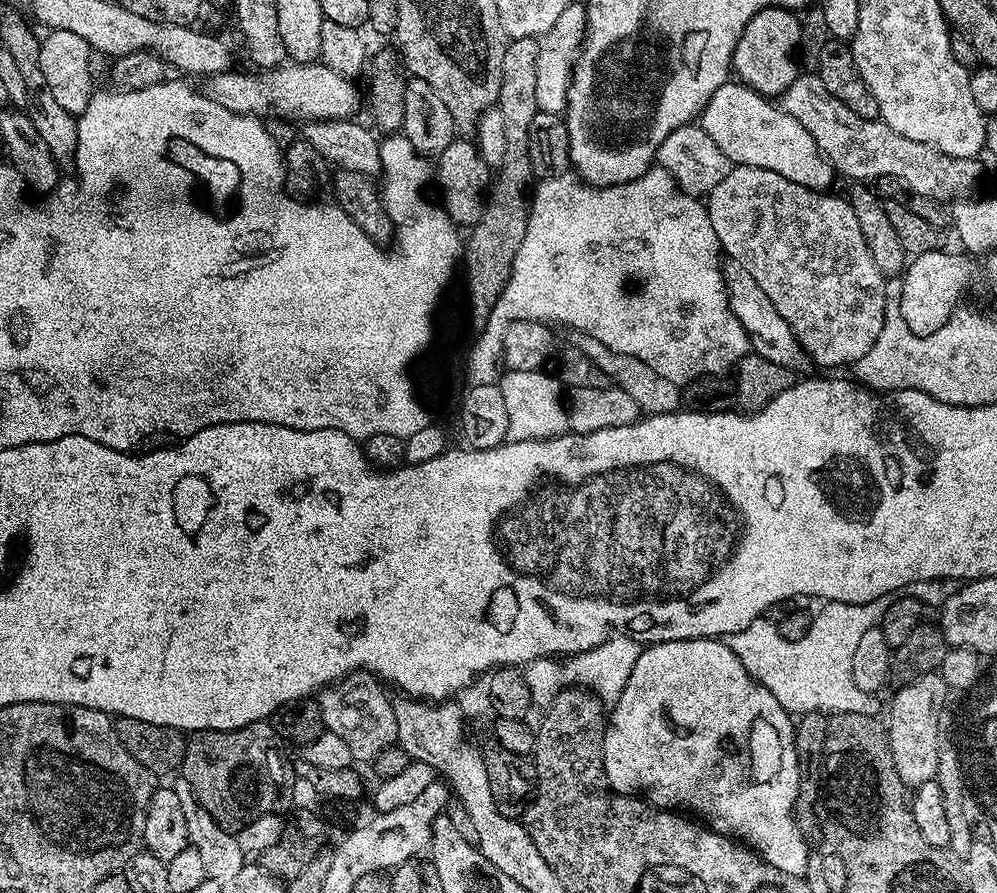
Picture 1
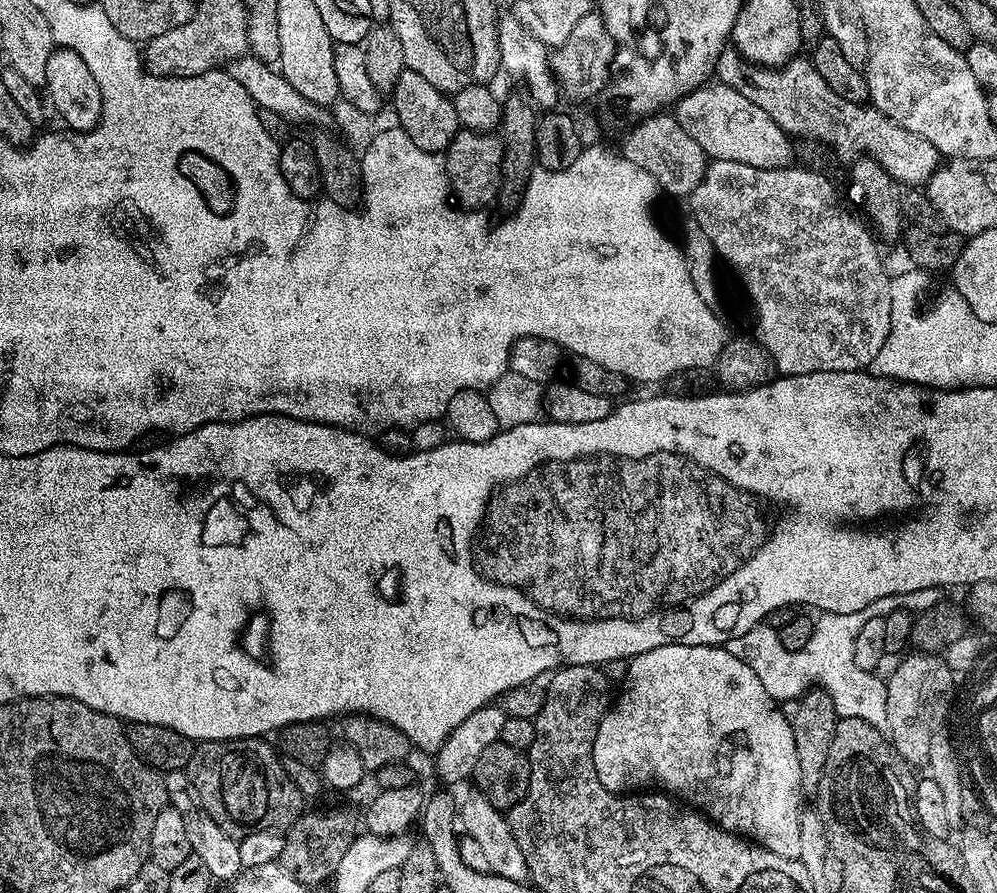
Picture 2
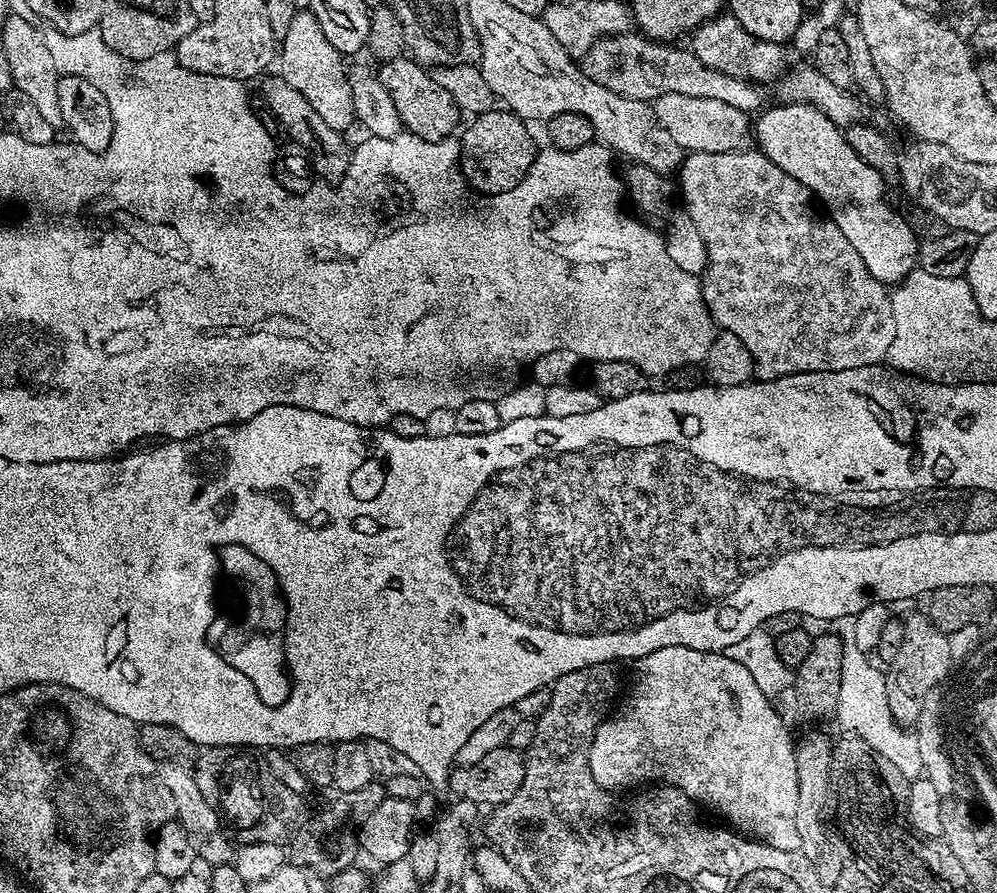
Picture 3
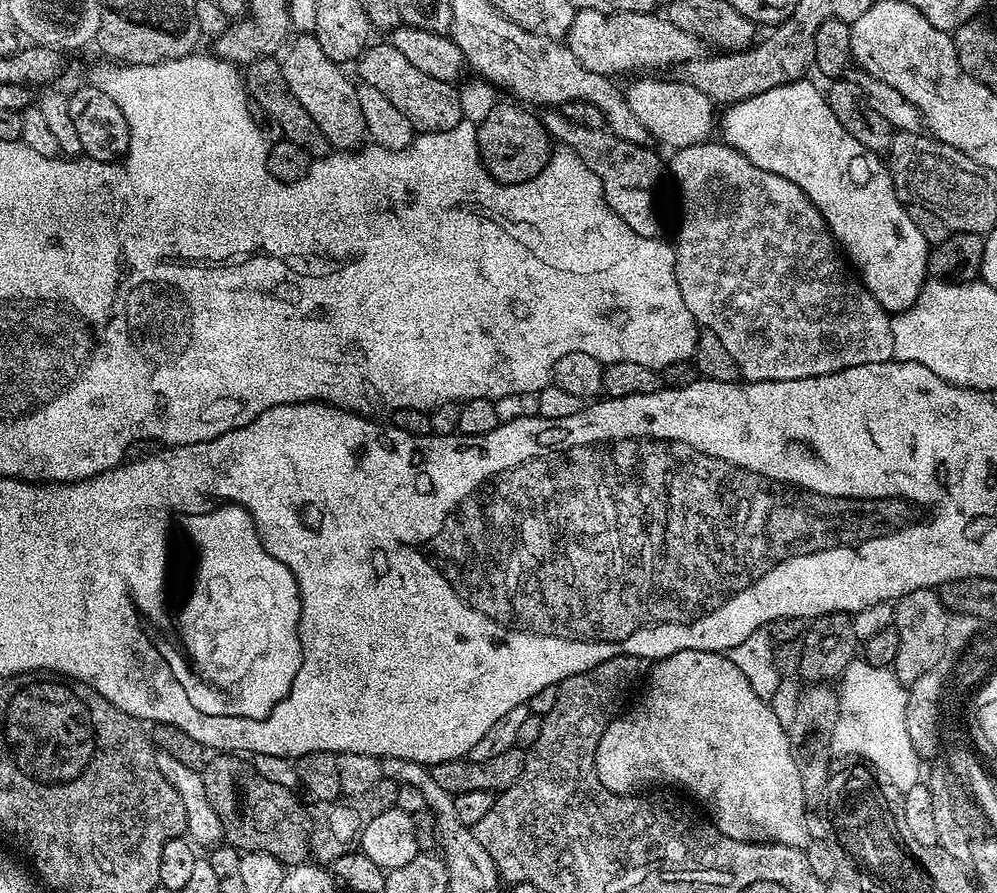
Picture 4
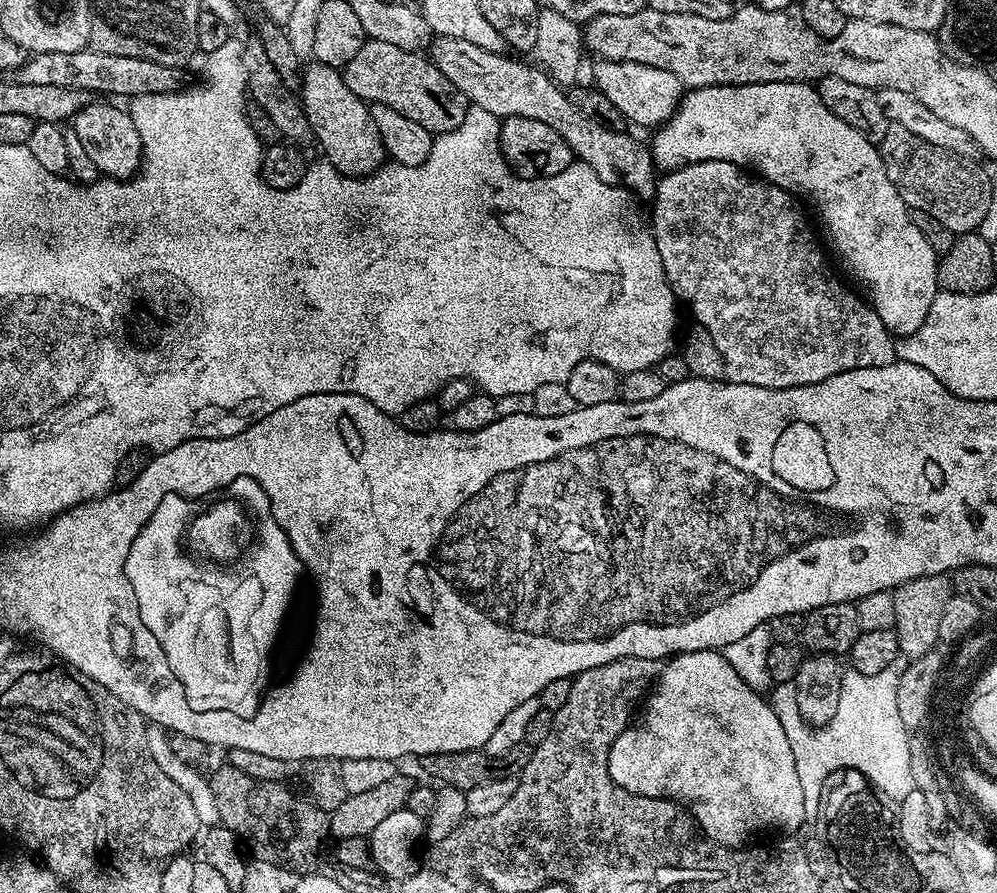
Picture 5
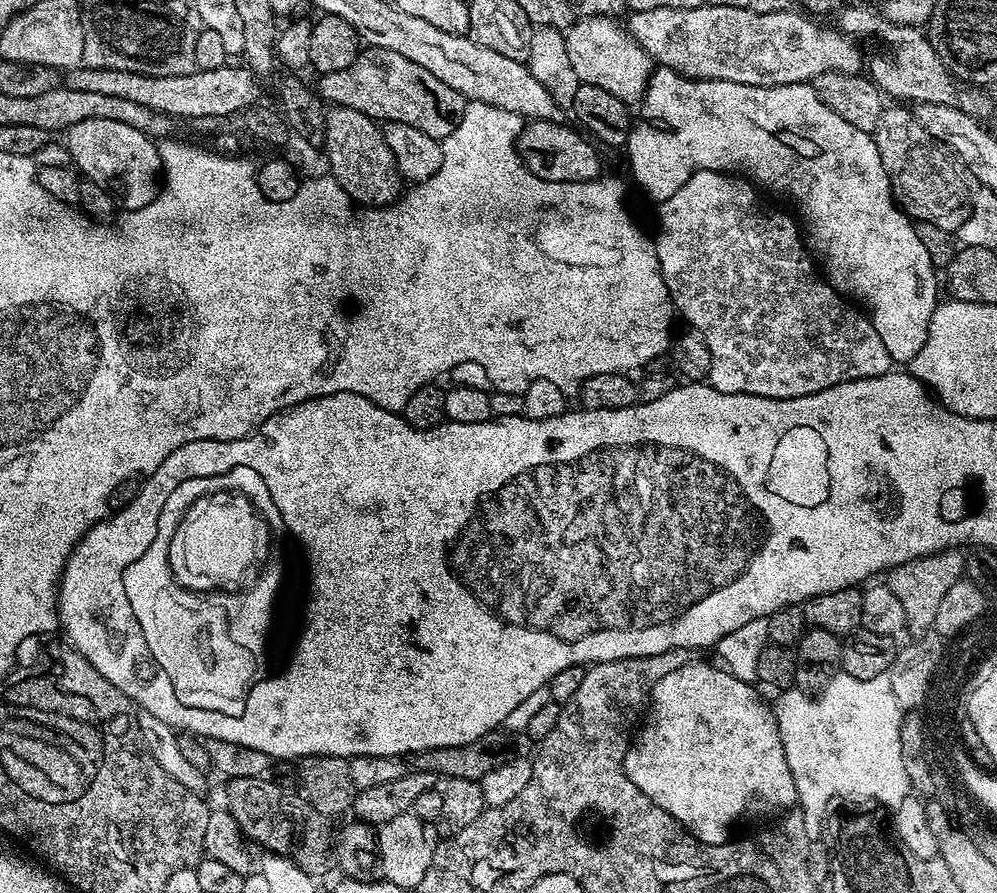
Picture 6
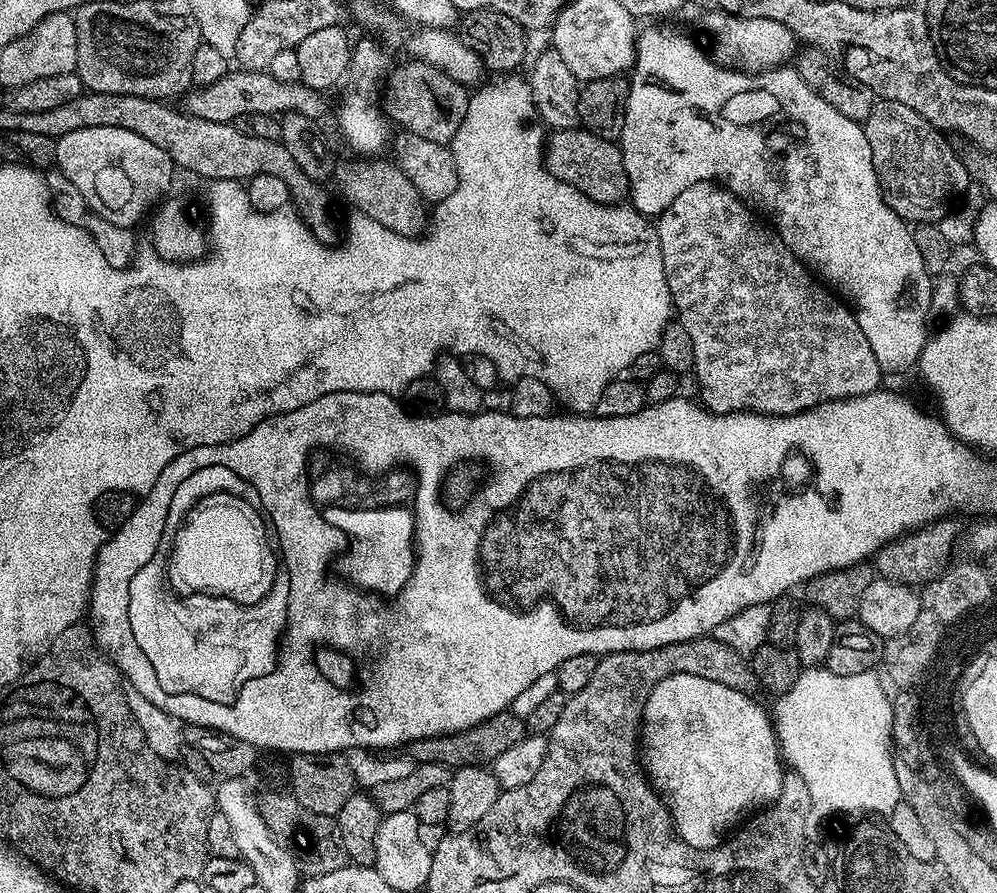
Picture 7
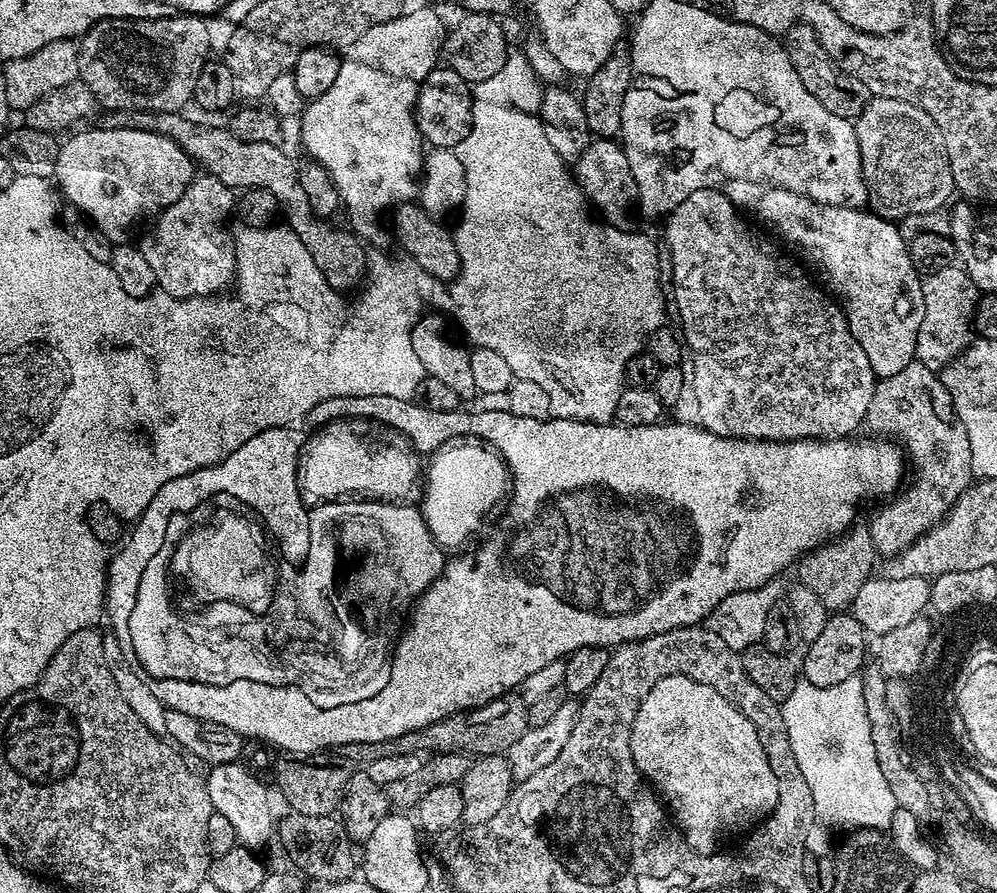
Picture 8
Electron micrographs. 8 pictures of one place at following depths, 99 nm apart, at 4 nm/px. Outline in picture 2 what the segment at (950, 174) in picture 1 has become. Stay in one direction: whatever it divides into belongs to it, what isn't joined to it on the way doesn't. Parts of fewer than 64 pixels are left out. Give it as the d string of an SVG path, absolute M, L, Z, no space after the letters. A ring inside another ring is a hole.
M728 46L716 59L714 76L719 83L730 86L730 90L738 90L738 94L750 98L750 102L754 102L754 106L766 110L766 114L770 114L770 118L774 118L774 122L778 122L778 126L782 131L788 133L789 137L805 136L808 140L817 140L818 143L825 144L834 155L841 156L845 162L851 162L858 156L872 156L901 185L923 185L941 163L940 152L934 146L930 146L930 142L926 142L926 138L898 126L877 108L868 104L846 102L846 98L834 94L834 90L830 90L830 86L826 86L822 74L818 74L818 70L814 70L811 59L797 58L789 60L780 68L763 68L760 64L752 64L745 60L735 47Z

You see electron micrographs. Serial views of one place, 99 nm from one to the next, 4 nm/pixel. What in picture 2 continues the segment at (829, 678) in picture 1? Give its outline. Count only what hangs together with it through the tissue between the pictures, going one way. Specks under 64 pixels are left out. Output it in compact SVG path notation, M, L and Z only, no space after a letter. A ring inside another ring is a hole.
M903 594L886 595L852 614L821 613L819 619L813 621L810 638L798 651L784 646L777 629L763 624L756 625L751 628L752 636L748 636L748 660L752 660L750 668L774 701L792 702L817 688L827 693L834 702L839 719L862 718L866 723L879 727L885 720L886 682L873 673L856 672L853 644L862 626L866 626L871 619L886 618L900 611L902 599Z

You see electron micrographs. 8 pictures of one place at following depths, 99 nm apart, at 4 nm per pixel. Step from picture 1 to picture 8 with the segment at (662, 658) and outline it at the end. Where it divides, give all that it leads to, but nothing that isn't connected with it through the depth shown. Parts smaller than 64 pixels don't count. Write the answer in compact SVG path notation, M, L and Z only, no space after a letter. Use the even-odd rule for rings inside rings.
M667 676L646 694L642 706L638 706L638 718L634 718L634 730L630 734L630 754L634 754L634 766L640 775L658 793L666 805L675 827L679 828L686 843L703 856L721 851L727 836L743 833L769 816L778 802L778 782L766 762L758 730L718 690L702 686L685 676Z

